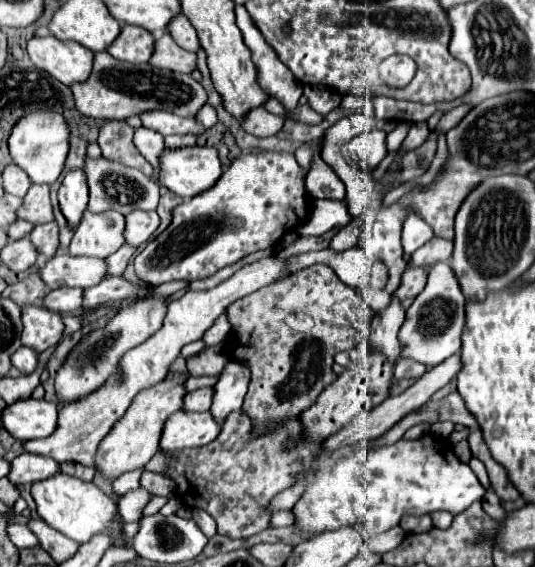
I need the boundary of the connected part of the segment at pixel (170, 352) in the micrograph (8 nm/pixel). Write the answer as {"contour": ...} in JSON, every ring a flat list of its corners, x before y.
{"contour":[[277,255,265,257,257,263,251,263,243,269,239,269,235,275,231,275,227,281,219,283,213,289,207,291,187,291,181,299,175,299,169,303,169,311,165,315,165,323,163,327,153,333,147,341,143,341,141,345,129,349,121,361,119,361,119,371,113,375,113,379,109,379,103,387,99,387,97,391,93,391,91,395,71,401,67,403,61,411,59,411,59,425,57,431,45,439,35,439,35,441,27,441,25,449,29,453,37,453,37,455,49,455,53,459,57,459,59,463,71,461,71,463,79,463,85,467,95,467,95,455,97,455,97,447,99,443,105,439,105,435,113,429,113,425,125,415,125,411,129,409,133,397,141,391,151,387,153,383,159,383,161,379,165,379,171,363,179,357,181,349,203,337,203,333,215,323,215,319,237,299,277,281,277,279,285,279,285,259,279,259]]}

